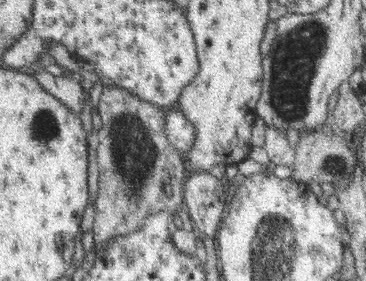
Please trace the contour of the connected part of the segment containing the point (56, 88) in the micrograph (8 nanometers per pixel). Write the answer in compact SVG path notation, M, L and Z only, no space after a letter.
M38 70L34 75L41 88L63 102L75 114L84 110L84 94L80 83L68 72L62 77L46 70Z

